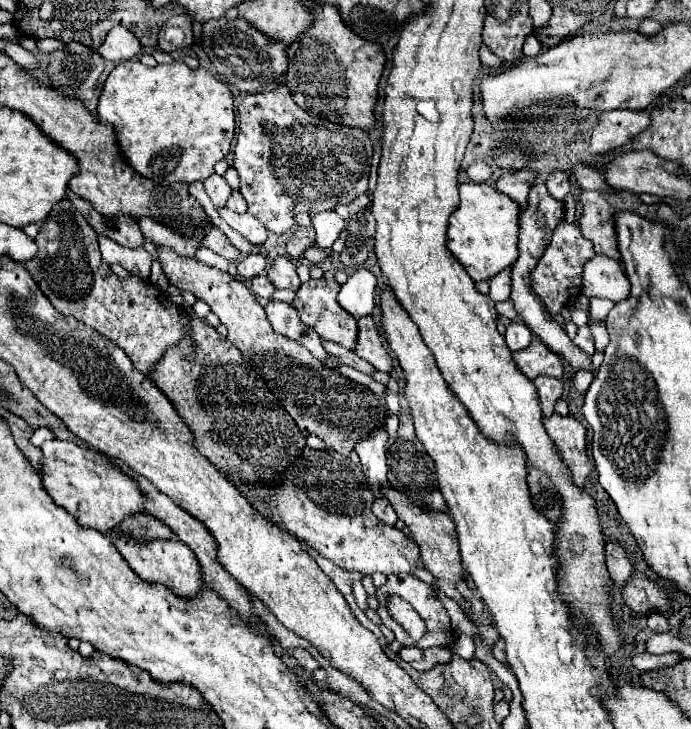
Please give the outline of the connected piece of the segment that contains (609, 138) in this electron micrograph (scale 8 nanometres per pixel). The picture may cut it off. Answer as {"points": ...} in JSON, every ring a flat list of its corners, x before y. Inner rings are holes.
{"points":[[612,110,604,112,598,118,598,124,592,132,590,152,604,154,612,148,620,148,632,140,632,136,644,132,650,122,650,110,628,112,628,110]]}

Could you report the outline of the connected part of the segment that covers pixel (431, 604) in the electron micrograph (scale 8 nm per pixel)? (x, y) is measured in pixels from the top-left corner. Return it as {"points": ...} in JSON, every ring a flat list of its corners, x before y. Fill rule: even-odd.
{"points":[[404,574,404,576,388,576,386,584,378,588,376,596,378,596,378,602,380,602,378,614,380,614,382,622,384,622,384,626,388,626,388,628,396,634,396,640,398,640,402,646,418,646,418,648,424,650,424,648,432,648,432,646,446,646,446,644,450,646,450,644,454,642,454,632,452,632,452,626,450,626,450,616,448,616,446,608,442,606,442,602,438,600,438,596,434,594,434,590,432,590,430,584,418,580,416,576,410,576,410,574],[390,594,398,594,398,596,404,598,406,602,410,602,412,608,418,612,418,616,426,622,426,634,424,634,424,638,422,638,420,642,410,640,408,632,388,614,388,598,390,598]]}

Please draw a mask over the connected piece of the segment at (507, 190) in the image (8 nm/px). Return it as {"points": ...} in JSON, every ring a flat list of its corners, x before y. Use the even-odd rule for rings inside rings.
{"points":[[518,170,518,172,512,172,512,174,506,174,506,176,498,178,494,182,494,188,504,192,506,196,516,200,516,204,520,204,524,208,526,206,526,198,528,198,528,190,530,190,534,178,536,178,534,172]]}

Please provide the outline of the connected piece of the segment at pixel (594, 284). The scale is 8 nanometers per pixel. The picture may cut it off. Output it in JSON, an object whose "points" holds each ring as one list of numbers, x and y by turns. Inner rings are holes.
{"points":[[594,256,586,262,582,274,582,294,586,298,608,298,612,302,620,302,628,298,630,282,622,272,618,260,608,256]]}

